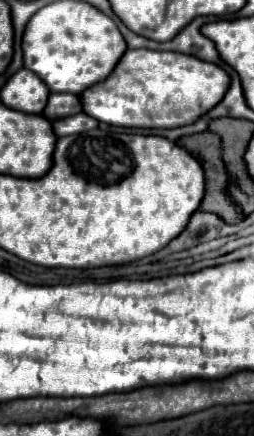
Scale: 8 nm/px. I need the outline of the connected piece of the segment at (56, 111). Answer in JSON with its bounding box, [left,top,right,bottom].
[43,93,81,121]

